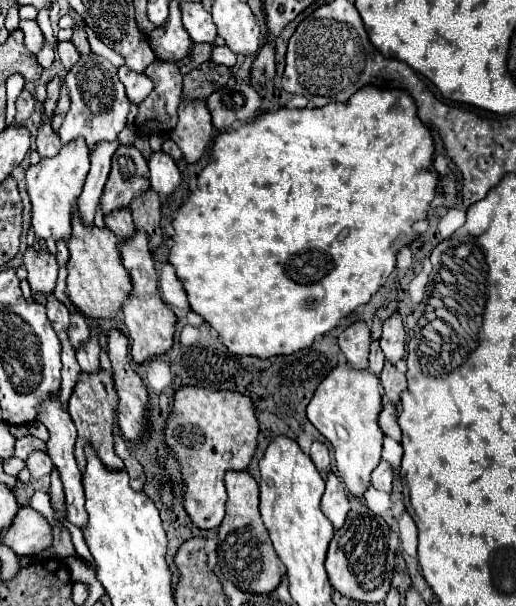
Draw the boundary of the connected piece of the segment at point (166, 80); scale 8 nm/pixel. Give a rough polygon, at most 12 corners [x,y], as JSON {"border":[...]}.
{"border":[[155,59],[145,75],[155,87],[139,105],[135,127],[169,133],[177,123],[183,75]]}

